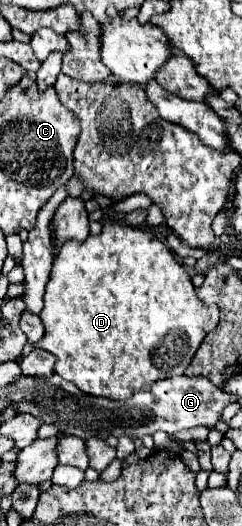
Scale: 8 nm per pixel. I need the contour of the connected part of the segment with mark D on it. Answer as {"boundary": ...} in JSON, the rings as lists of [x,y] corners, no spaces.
{"boundary":[[[105,224],[101,234],[97,236],[89,236],[85,242],[65,242],[59,250],[59,254],[53,260],[53,270],[51,270],[51,280],[47,282],[45,288],[45,296],[43,296],[45,304],[43,310],[39,314],[39,318],[43,320],[45,326],[45,336],[37,342],[37,344],[25,344],[23,352],[29,354],[33,348],[41,348],[51,352],[57,362],[55,362],[55,372],[63,378],[63,380],[71,380],[79,390],[83,390],[85,394],[91,396],[103,396],[103,398],[111,398],[111,400],[127,400],[133,396],[133,392],[137,390],[149,390],[153,382],[161,380],[161,378],[171,378],[171,376],[181,376],[185,372],[185,368],[189,366],[191,358],[195,356],[199,344],[203,342],[203,338],[217,326],[219,322],[219,308],[217,306],[205,306],[199,298],[197,292],[191,284],[191,276],[185,272],[185,268],[175,260],[173,252],[161,242],[157,240],[157,236],[139,230],[135,226],[127,226],[127,224]]]}

